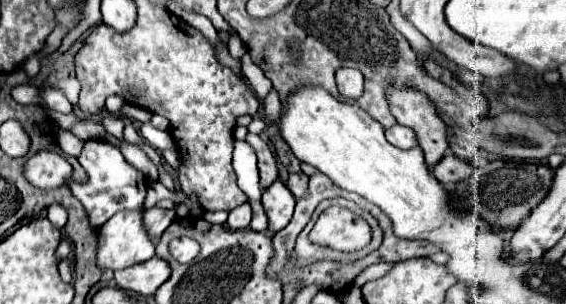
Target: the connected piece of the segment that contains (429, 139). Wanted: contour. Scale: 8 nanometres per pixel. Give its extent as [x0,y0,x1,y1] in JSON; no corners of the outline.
[386,85,448,167]

